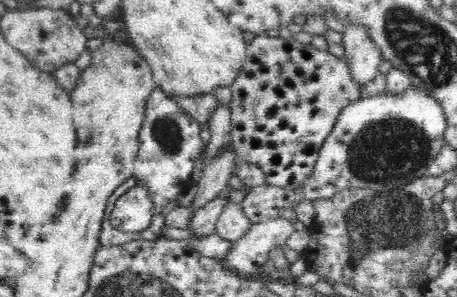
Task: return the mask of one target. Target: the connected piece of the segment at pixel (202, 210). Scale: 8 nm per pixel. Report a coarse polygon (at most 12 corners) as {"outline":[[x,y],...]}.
{"outline":[[217,196],[191,213],[184,227],[191,239],[216,234],[226,197]]}

